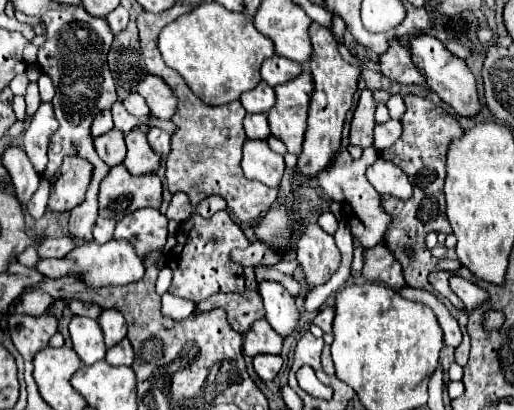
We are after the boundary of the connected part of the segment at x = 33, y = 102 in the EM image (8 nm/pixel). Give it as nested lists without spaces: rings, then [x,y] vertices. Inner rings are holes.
[[[29,84],[27,88],[27,94],[25,94],[25,100],[27,100],[27,116],[31,118],[33,112],[39,108],[41,104],[41,98],[39,98],[39,90],[37,90],[37,84]]]

